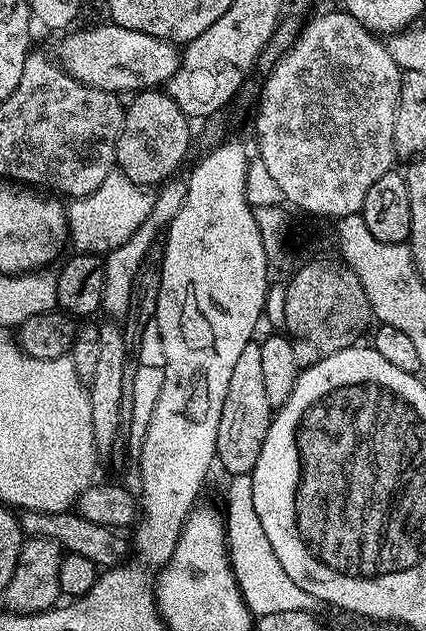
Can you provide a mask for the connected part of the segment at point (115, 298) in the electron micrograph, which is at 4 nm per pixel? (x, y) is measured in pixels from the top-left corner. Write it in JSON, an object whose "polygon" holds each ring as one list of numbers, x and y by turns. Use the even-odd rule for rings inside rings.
{"polygon":[[175,176,164,181,156,193,153,210,150,212,149,218,137,228,136,233,128,238,126,242,123,242,121,246,113,249,113,251,106,253,104,257,105,285,102,291,102,311,111,315,108,317,115,320,124,319,127,308,129,308,131,288,134,286,138,272,148,259,146,256,149,248,154,244,158,232,160,235,161,229,170,224,172,218,176,216,181,208,181,203,184,202,186,193,186,179]]}

